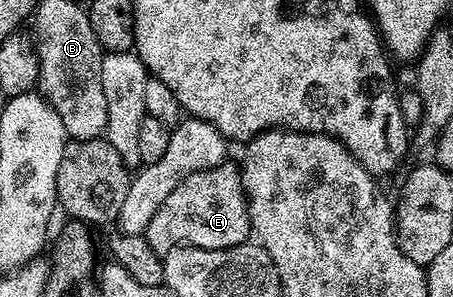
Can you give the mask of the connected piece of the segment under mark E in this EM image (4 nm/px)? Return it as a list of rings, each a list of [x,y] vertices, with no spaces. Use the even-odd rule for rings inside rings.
[[[225,161],[183,179],[178,189],[162,201],[162,209],[154,213],[154,221],[150,221],[146,234],[150,245],[160,256],[181,245],[226,249],[249,242],[248,201],[239,166],[235,162]]]

